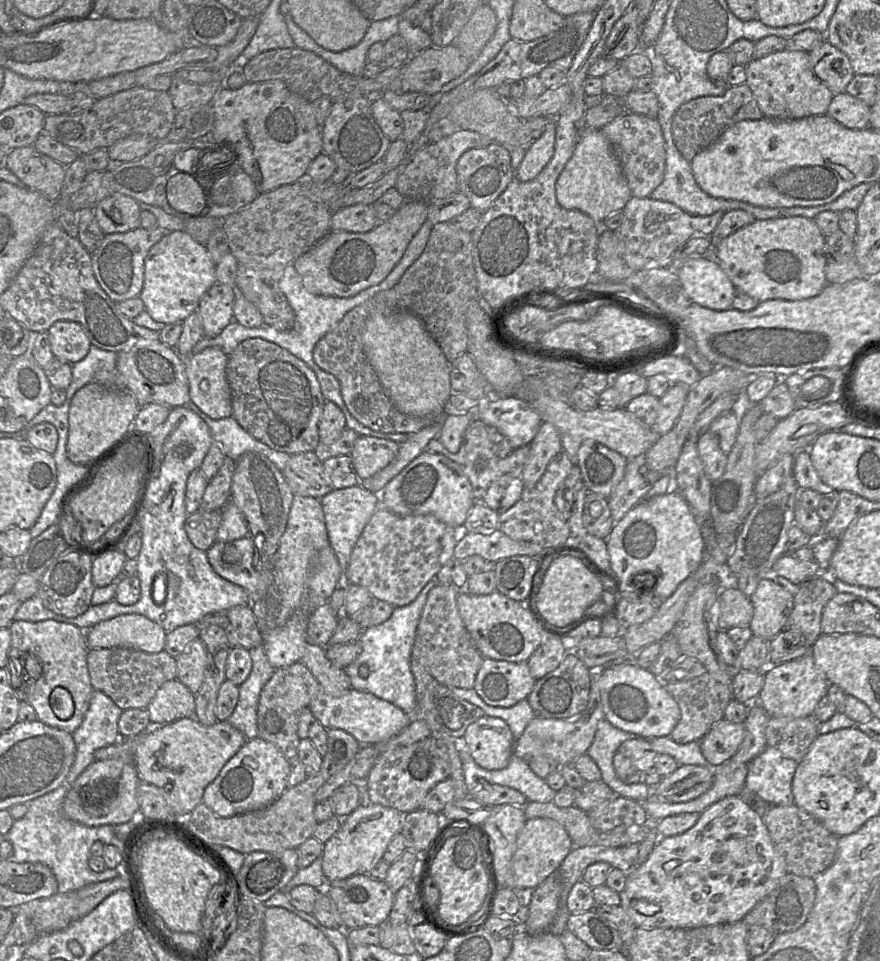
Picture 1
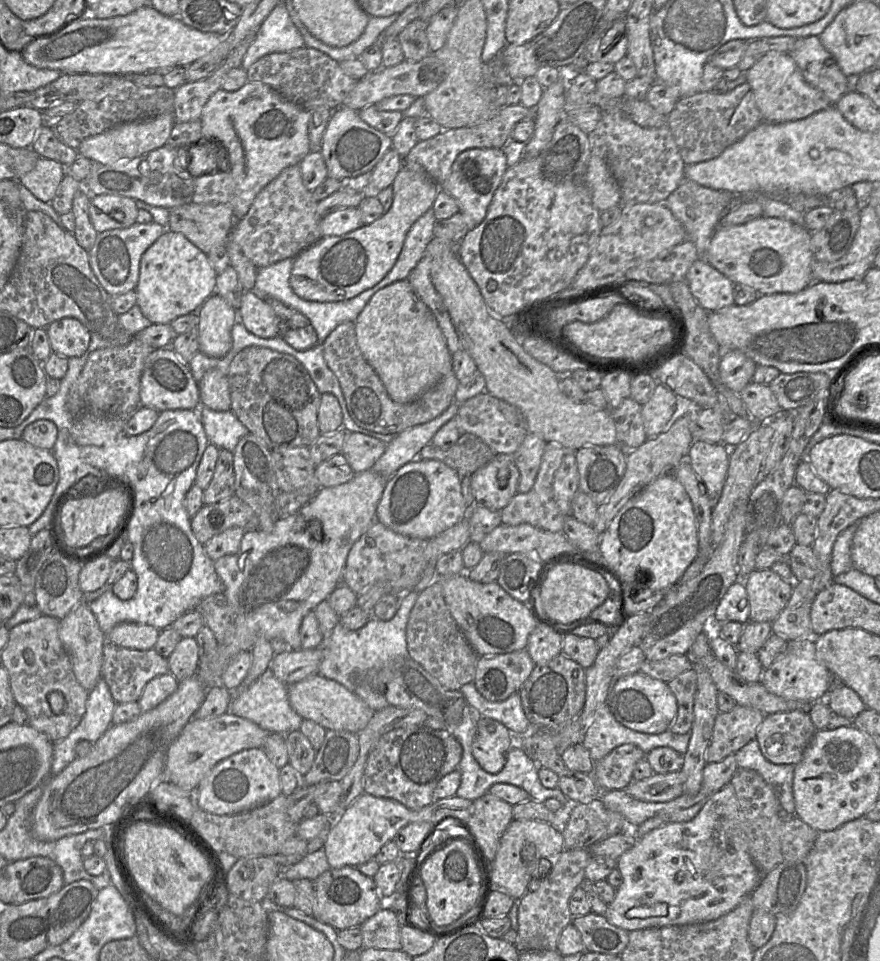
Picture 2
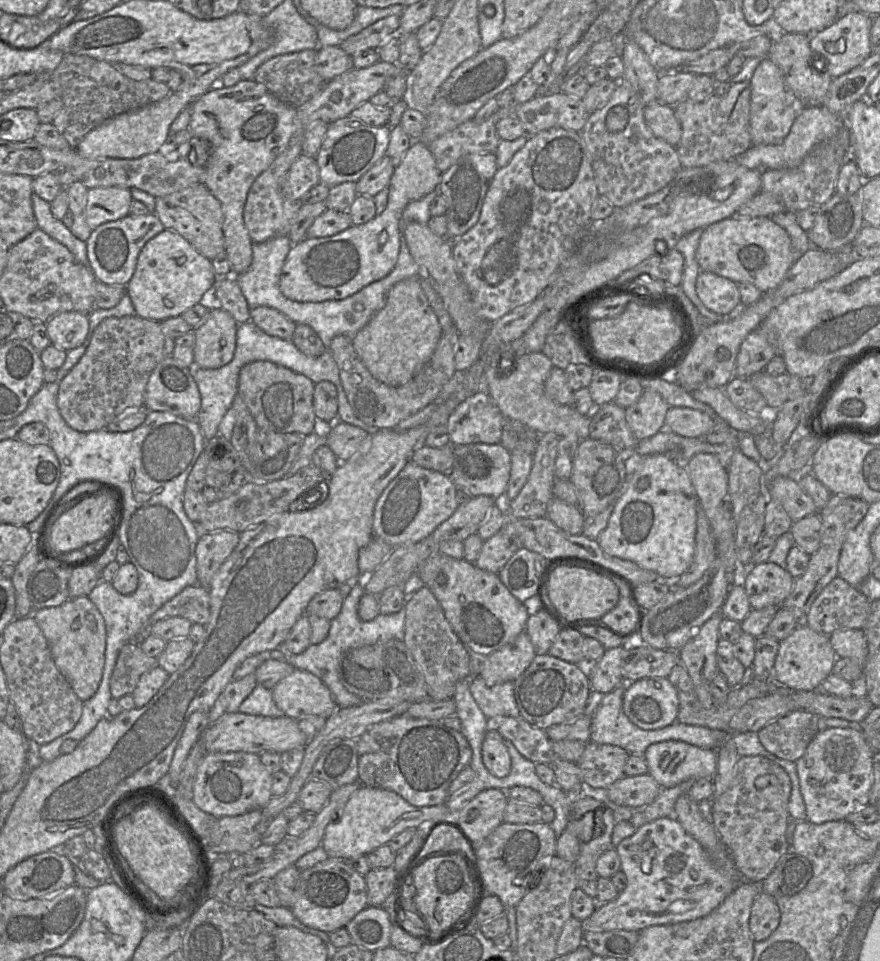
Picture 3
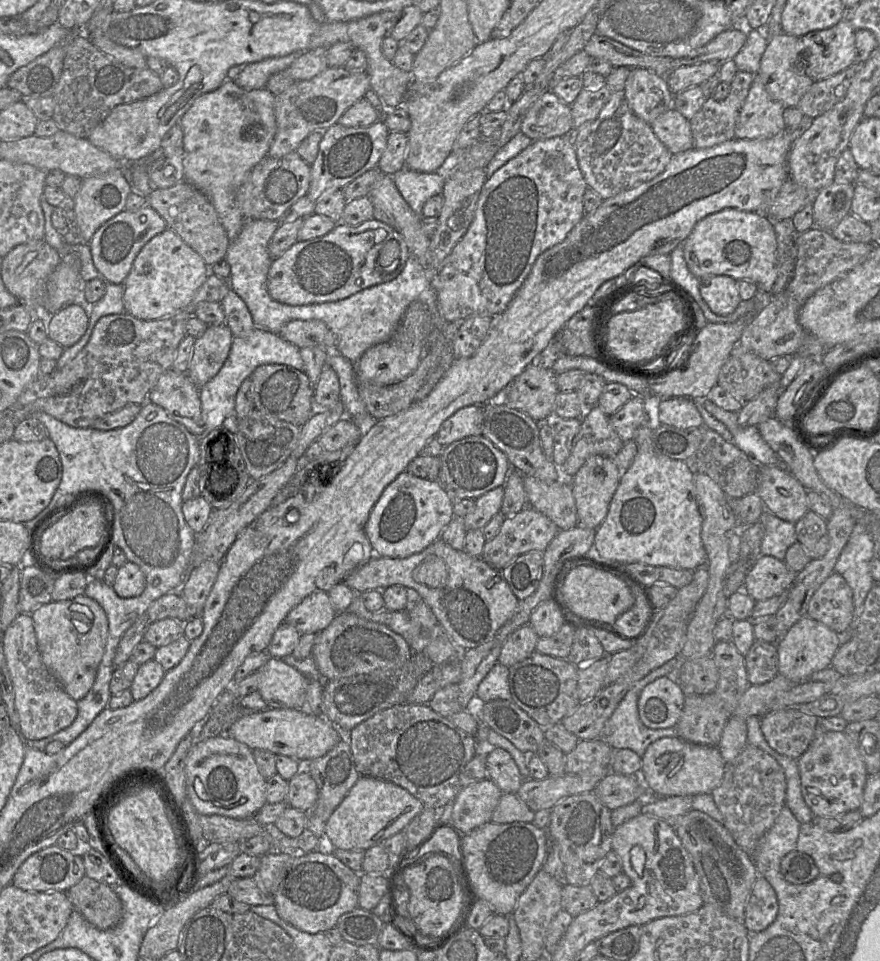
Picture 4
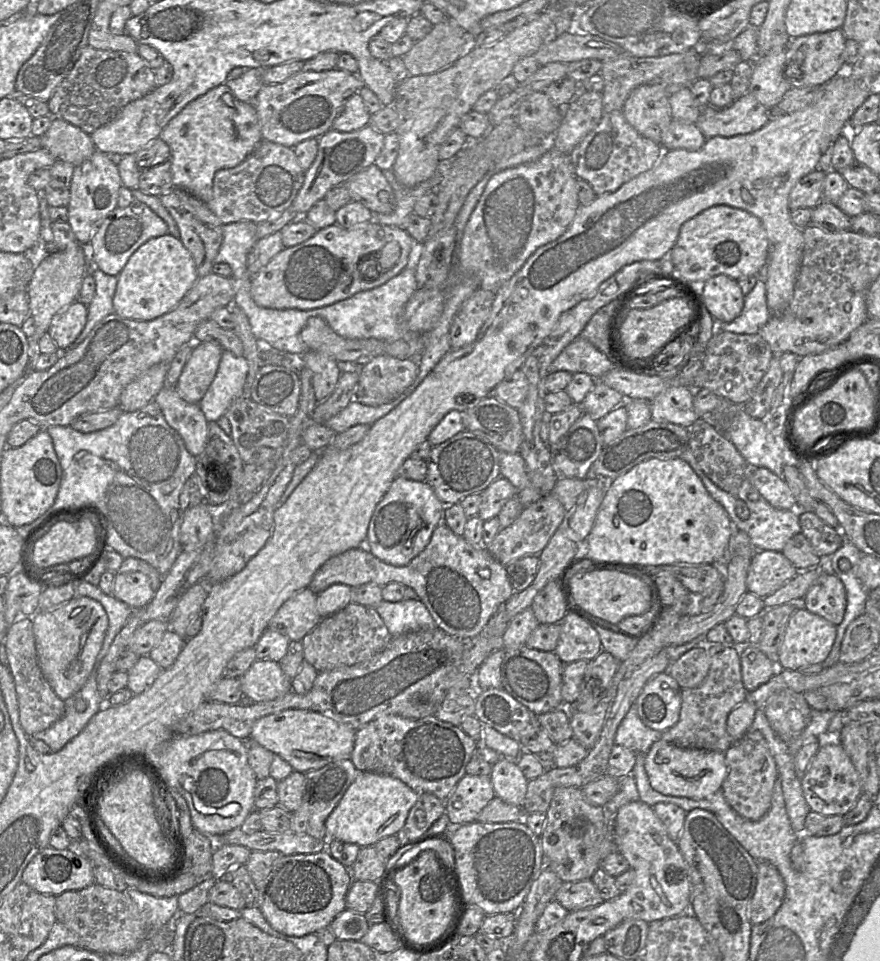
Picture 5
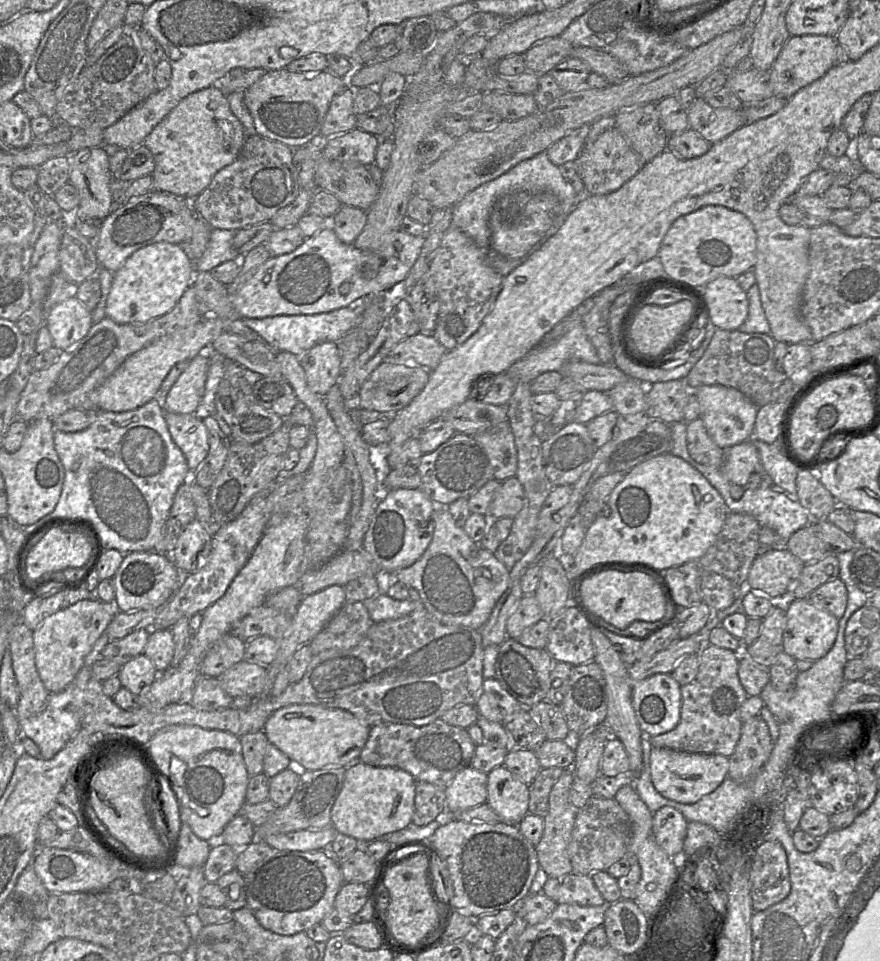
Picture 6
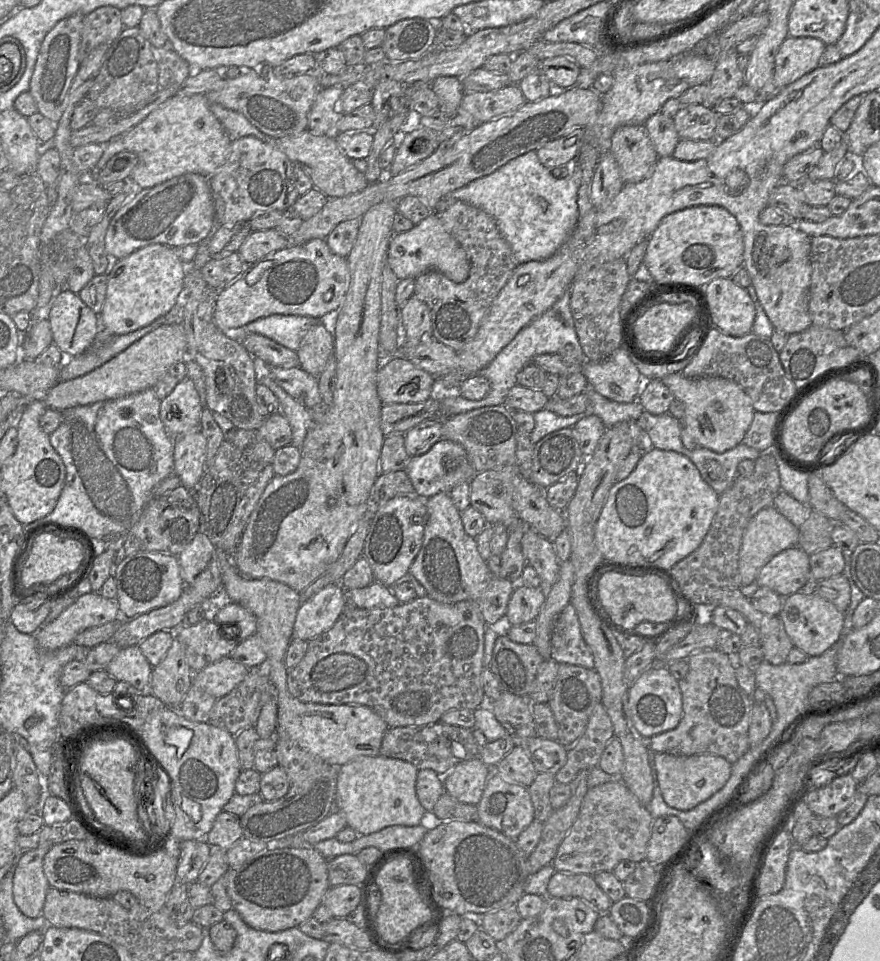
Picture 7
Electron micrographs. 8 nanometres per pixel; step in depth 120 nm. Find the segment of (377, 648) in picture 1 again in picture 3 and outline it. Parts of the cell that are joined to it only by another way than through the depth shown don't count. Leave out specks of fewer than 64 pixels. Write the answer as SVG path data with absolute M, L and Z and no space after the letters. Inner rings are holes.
M417 574L412 575L408 581L402 585L404 606L399 612L389 615L380 613L371 621L363 621L358 616L358 604L362 595L365 593L364 586L361 581L353 581L352 583L353 586L344 599L340 613L330 622L330 630L327 637L318 644L310 645L301 654L292 654L285 659L296 669L306 670L317 676L328 687L338 707L355 706L363 702L360 697L349 692L340 681L339 665L343 656L349 650L372 645L380 641L392 639L404 641L405 605L412 596L424 586L424 582Z

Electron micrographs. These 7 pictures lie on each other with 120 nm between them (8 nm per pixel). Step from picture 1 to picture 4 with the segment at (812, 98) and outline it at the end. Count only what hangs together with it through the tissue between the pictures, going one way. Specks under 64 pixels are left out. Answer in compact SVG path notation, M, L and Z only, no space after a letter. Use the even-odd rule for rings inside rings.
M755 74L736 121L735 138L758 139L777 135L786 129L784 108L769 95L760 76Z

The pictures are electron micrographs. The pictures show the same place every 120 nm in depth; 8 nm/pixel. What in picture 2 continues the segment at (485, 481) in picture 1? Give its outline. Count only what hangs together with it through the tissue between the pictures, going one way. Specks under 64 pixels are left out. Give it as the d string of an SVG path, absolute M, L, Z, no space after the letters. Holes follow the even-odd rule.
M462 433L457 442L443 450L429 443L422 448L417 458L438 460L454 469L461 479L462 494L468 507L475 505L471 487L471 474L489 463L495 456L493 450L471 433Z

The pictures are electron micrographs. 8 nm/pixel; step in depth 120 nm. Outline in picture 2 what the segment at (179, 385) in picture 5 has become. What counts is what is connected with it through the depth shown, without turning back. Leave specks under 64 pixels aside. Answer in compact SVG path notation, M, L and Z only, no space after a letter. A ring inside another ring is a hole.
M214 293L197 312L199 351L213 358L225 356L232 347L231 331L239 320L237 311Z

